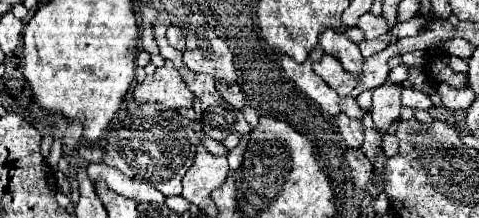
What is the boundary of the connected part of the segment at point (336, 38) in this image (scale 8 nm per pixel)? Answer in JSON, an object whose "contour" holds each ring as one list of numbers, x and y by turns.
{"contour":[[326,29,326,31,320,33,318,43,324,49,324,53,330,53,332,57,336,57,348,73,352,73,352,75,360,73,362,63,364,63,364,57,360,55,358,45,352,43,346,37,346,33,334,31,334,29]]}

